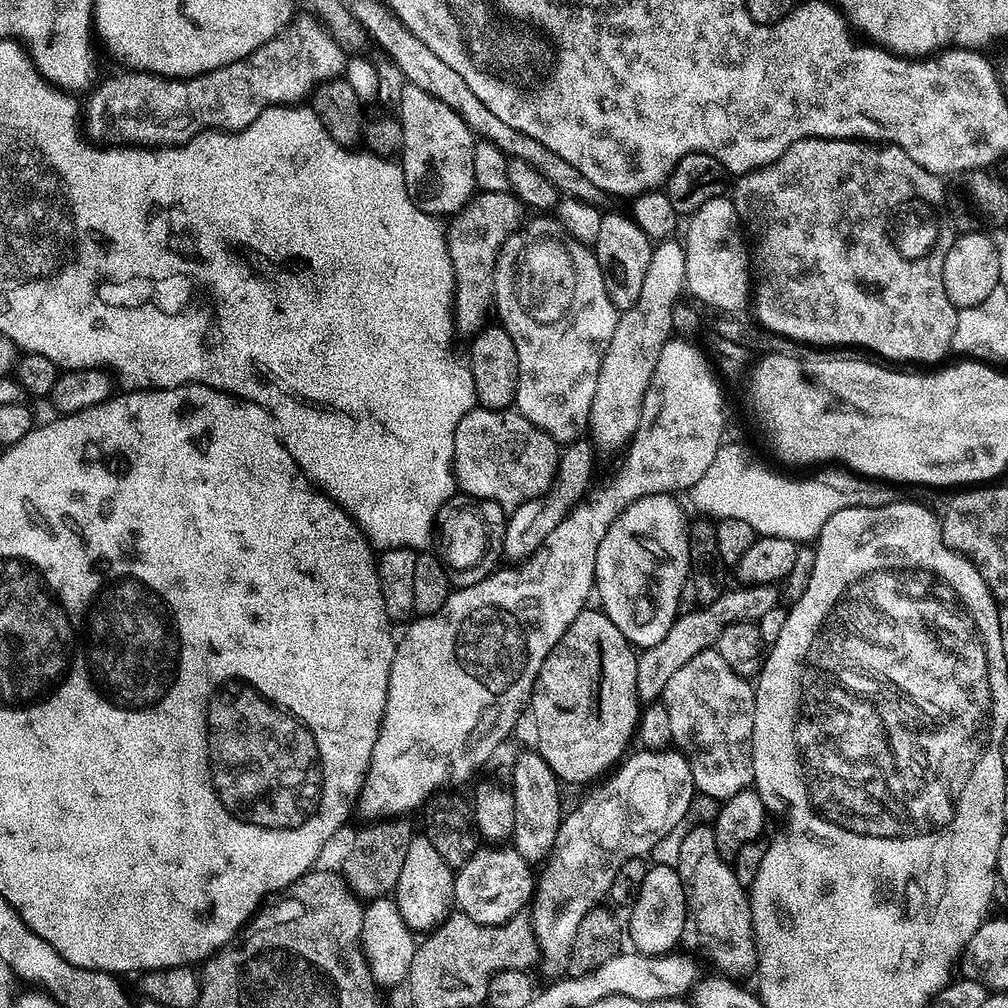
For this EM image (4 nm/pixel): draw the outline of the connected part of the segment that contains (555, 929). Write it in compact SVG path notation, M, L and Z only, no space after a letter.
M634 752L615 769L616 774L604 788L563 817L552 852L541 872L539 869L530 919L536 936L538 969L549 976L549 981L555 982L567 973L574 934L578 934L582 918L609 895L611 884L631 860L647 857L662 837L685 823L684 815L692 799L697 799L694 774L683 752Z

